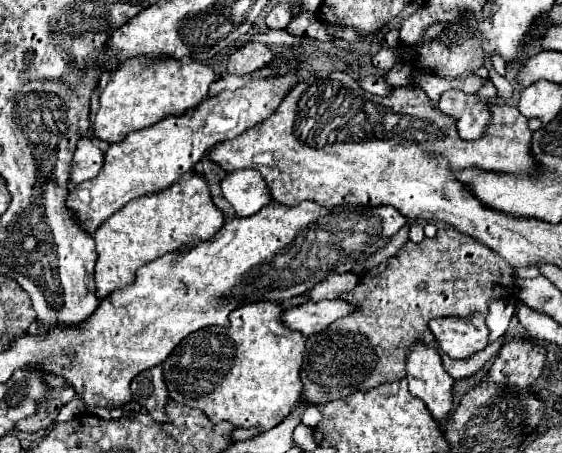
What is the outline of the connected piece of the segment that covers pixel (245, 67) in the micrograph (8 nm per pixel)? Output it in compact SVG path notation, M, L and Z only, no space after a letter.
M248 43L228 59L228 73L250 75L272 61L272 51L262 43Z

